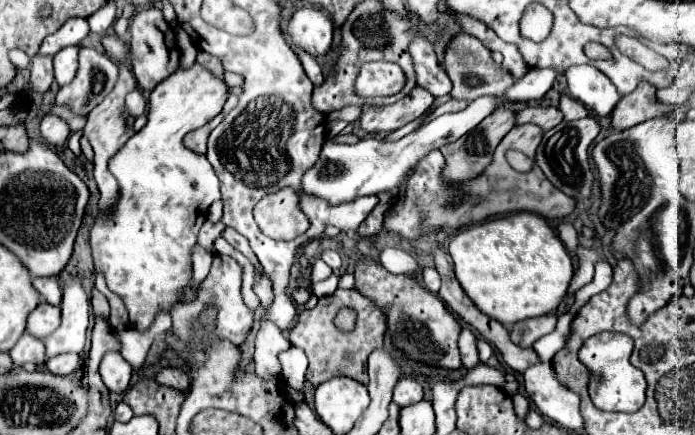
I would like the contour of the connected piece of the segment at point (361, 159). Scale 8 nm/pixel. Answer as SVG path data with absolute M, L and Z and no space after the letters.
M485 95L475 101L471 101L463 111L457 113L445 113L441 117L435 117L427 125L411 131L399 141L383 141L379 137L363 137L355 145L345 145L345 143L333 143L327 141L323 145L323 151L317 159L317 163L303 175L303 191L309 195L315 195L331 205L347 203L357 197L365 195L379 195L383 191L391 191L393 187L401 187L411 171L417 167L417 163L433 149L439 149L447 143L457 141L461 135L469 133L479 125L487 115L491 115L501 101L497 97Z

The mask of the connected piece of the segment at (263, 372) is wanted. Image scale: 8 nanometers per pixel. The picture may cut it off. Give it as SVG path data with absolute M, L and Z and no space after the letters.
M263 319L261 327L257 331L257 337L255 337L255 353L253 353L255 373L259 377L281 375L281 363L277 359L277 353L281 353L281 351L285 351L289 347L291 347L289 341L275 327L275 323Z

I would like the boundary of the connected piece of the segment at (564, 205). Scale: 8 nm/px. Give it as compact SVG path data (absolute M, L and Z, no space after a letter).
M533 123L515 125L505 135L503 145L497 147L493 163L475 179L467 179L467 183L461 183L461 185L455 183L455 187L451 187L447 179L443 179L443 167L445 167L443 153L431 153L431 159L423 159L417 171L407 181L405 197L399 205L395 205L395 215L385 217L387 231L401 235L405 239L427 239L443 227L461 229L467 225L481 223L495 215L511 213L511 211L531 211L547 219L563 219L565 215L573 213L577 207L577 201L565 195L563 191L559 191L553 183L549 183L543 171L539 171L539 167L533 167L529 173L519 173L519 171L513 171L513 167L505 159L505 151L509 149L517 149L525 153L527 157L535 159L535 151L541 143L541 135L543 135L541 127Z

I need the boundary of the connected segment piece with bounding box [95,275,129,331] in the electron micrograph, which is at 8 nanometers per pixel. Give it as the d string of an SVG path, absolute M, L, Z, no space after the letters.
M97 275L95 279L95 287L109 299L109 305L111 305L111 317L109 317L109 323L115 331L125 331L129 327L129 315L127 315L127 307L123 307L123 301L119 301L119 297L107 287L103 275Z

